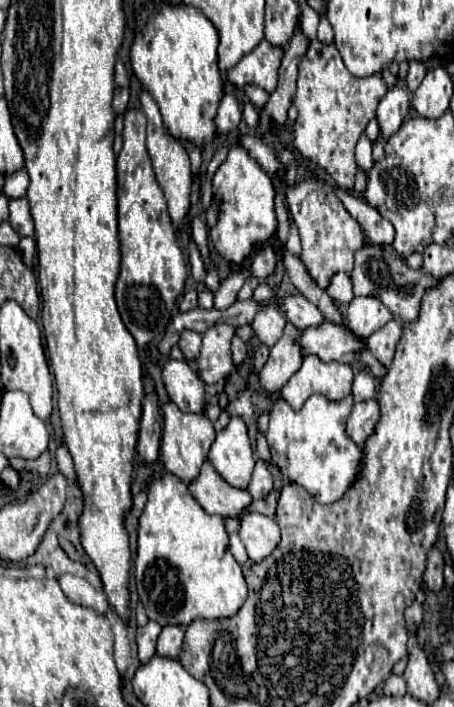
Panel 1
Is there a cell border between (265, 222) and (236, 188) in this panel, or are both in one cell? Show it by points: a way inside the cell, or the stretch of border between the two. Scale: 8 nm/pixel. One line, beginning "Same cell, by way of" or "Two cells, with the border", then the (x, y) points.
Same cell, by way of (252, 207)

